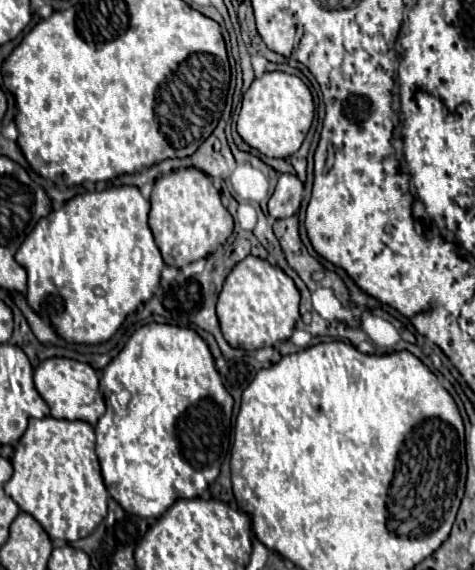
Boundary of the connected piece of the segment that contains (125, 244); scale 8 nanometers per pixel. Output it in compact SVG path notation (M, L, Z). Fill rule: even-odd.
M110 187L74 197L62 209L40 219L26 237L16 253L18 265L22 265L28 275L26 299L42 319L50 321L58 337L68 343L104 343L140 303L146 303L154 295L164 261L148 227L148 211L150 201L142 197L138 187Z

